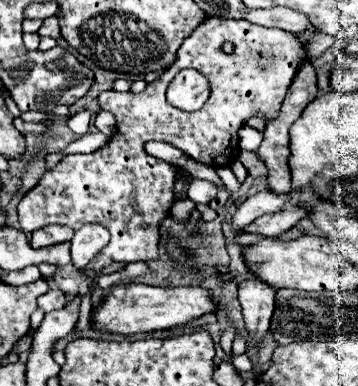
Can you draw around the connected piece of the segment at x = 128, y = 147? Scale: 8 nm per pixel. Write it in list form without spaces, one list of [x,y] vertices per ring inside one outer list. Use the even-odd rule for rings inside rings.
[[[206,18],[180,46],[176,54],[176,62],[166,68],[166,72],[150,82],[140,94],[134,92],[116,92],[116,90],[106,90],[100,92],[98,104],[104,110],[110,110],[118,124],[116,124],[116,134],[110,138],[106,146],[92,154],[68,154],[64,156],[54,168],[46,170],[44,176],[38,180],[38,184],[28,190],[20,204],[18,204],[18,218],[20,218],[20,228],[24,232],[34,232],[42,226],[48,224],[60,224],[79,230],[87,222],[100,222],[102,226],[108,228],[112,234],[108,246],[104,246],[98,256],[84,268],[84,272],[102,272],[108,264],[112,262],[152,262],[158,258],[158,238],[160,238],[160,218],[164,218],[174,202],[174,176],[176,176],[176,166],[166,164],[158,158],[150,158],[144,154],[144,142],[148,140],[166,140],[168,144],[180,148],[186,152],[190,158],[202,164],[210,166],[224,166],[230,164],[234,158],[238,158],[238,130],[242,124],[254,116],[262,114],[266,120],[274,118],[280,100],[284,98],[300,62],[306,58],[306,52],[302,44],[296,40],[294,34],[278,30],[278,28],[266,28],[260,24],[252,24],[246,20],[226,20],[226,18]],[[232,40],[236,50],[232,54],[224,54],[220,46]],[[182,68],[196,68],[200,74],[204,74],[210,82],[210,98],[208,102],[196,110],[196,112],[184,112],[166,102],[166,88],[172,82],[172,78],[182,70]]]

